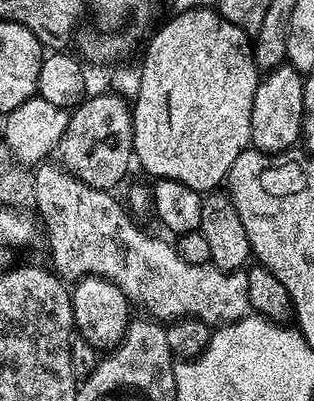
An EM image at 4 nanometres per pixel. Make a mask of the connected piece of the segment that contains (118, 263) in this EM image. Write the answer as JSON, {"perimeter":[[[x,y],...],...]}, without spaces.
{"perimeter":[[[44,162],[34,169],[34,173],[33,208],[42,225],[44,222],[47,226],[47,236],[51,239],[51,260],[55,263],[53,268],[64,281],[74,282],[86,275],[105,278],[116,284],[132,305],[140,304],[147,311],[144,313],[148,317],[160,322],[190,318],[212,326],[222,326],[237,322],[252,311],[249,287],[246,286],[246,271],[223,272],[212,263],[185,262],[185,258],[175,253],[175,245],[170,239],[154,240],[153,237],[146,236],[134,224],[136,221],[129,215],[128,209],[120,201],[119,205],[108,189],[89,186],[58,163]]]}

